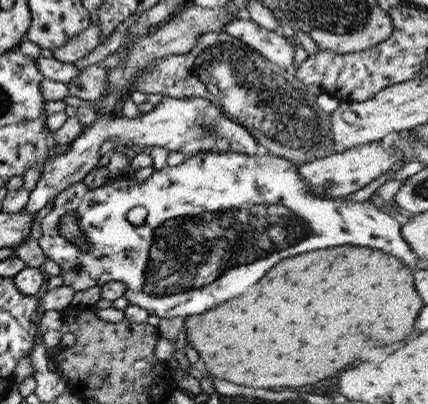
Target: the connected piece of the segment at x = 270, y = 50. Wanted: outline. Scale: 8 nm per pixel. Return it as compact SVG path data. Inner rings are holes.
M232 19L224 25L222 31L243 41L262 57L276 65L287 68L294 63L295 49L284 36L260 27L256 22L248 19Z

